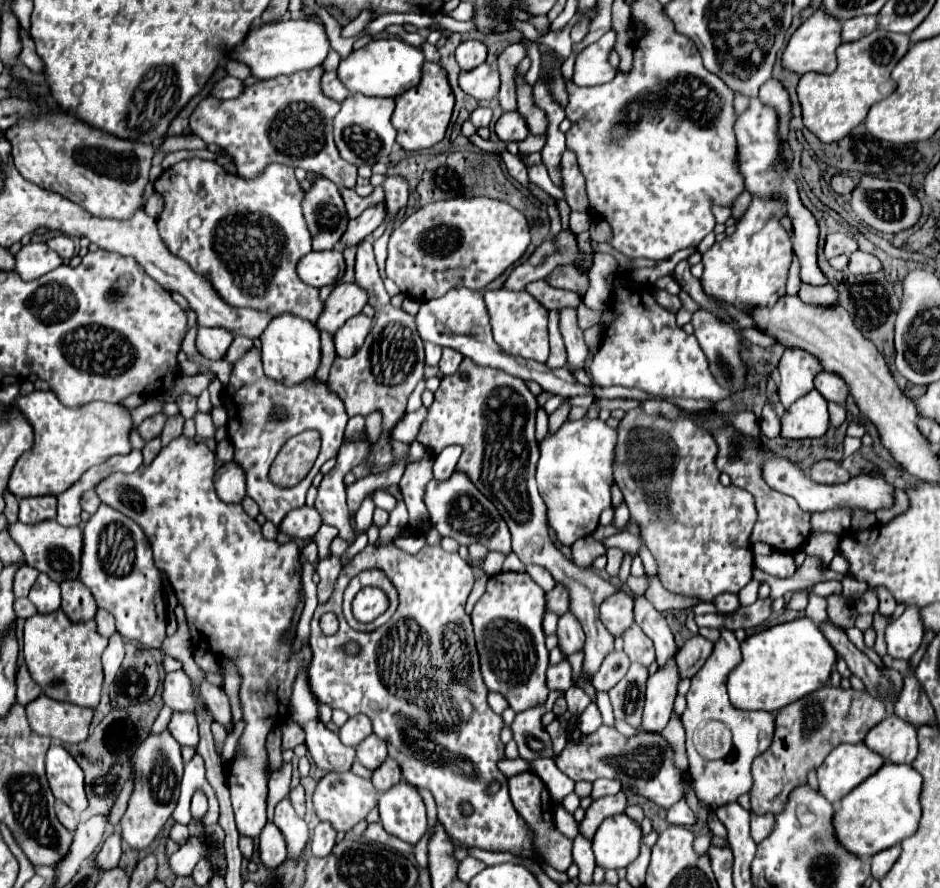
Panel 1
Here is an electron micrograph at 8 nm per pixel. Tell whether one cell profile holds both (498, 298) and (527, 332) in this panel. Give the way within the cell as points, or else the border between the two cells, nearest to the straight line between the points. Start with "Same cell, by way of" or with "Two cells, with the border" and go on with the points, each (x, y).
Same cell, by way of (508, 317)

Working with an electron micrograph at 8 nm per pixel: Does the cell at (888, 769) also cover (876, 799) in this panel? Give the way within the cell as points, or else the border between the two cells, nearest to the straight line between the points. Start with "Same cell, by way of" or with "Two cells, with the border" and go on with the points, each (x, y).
Same cell, by way of (881, 785)

